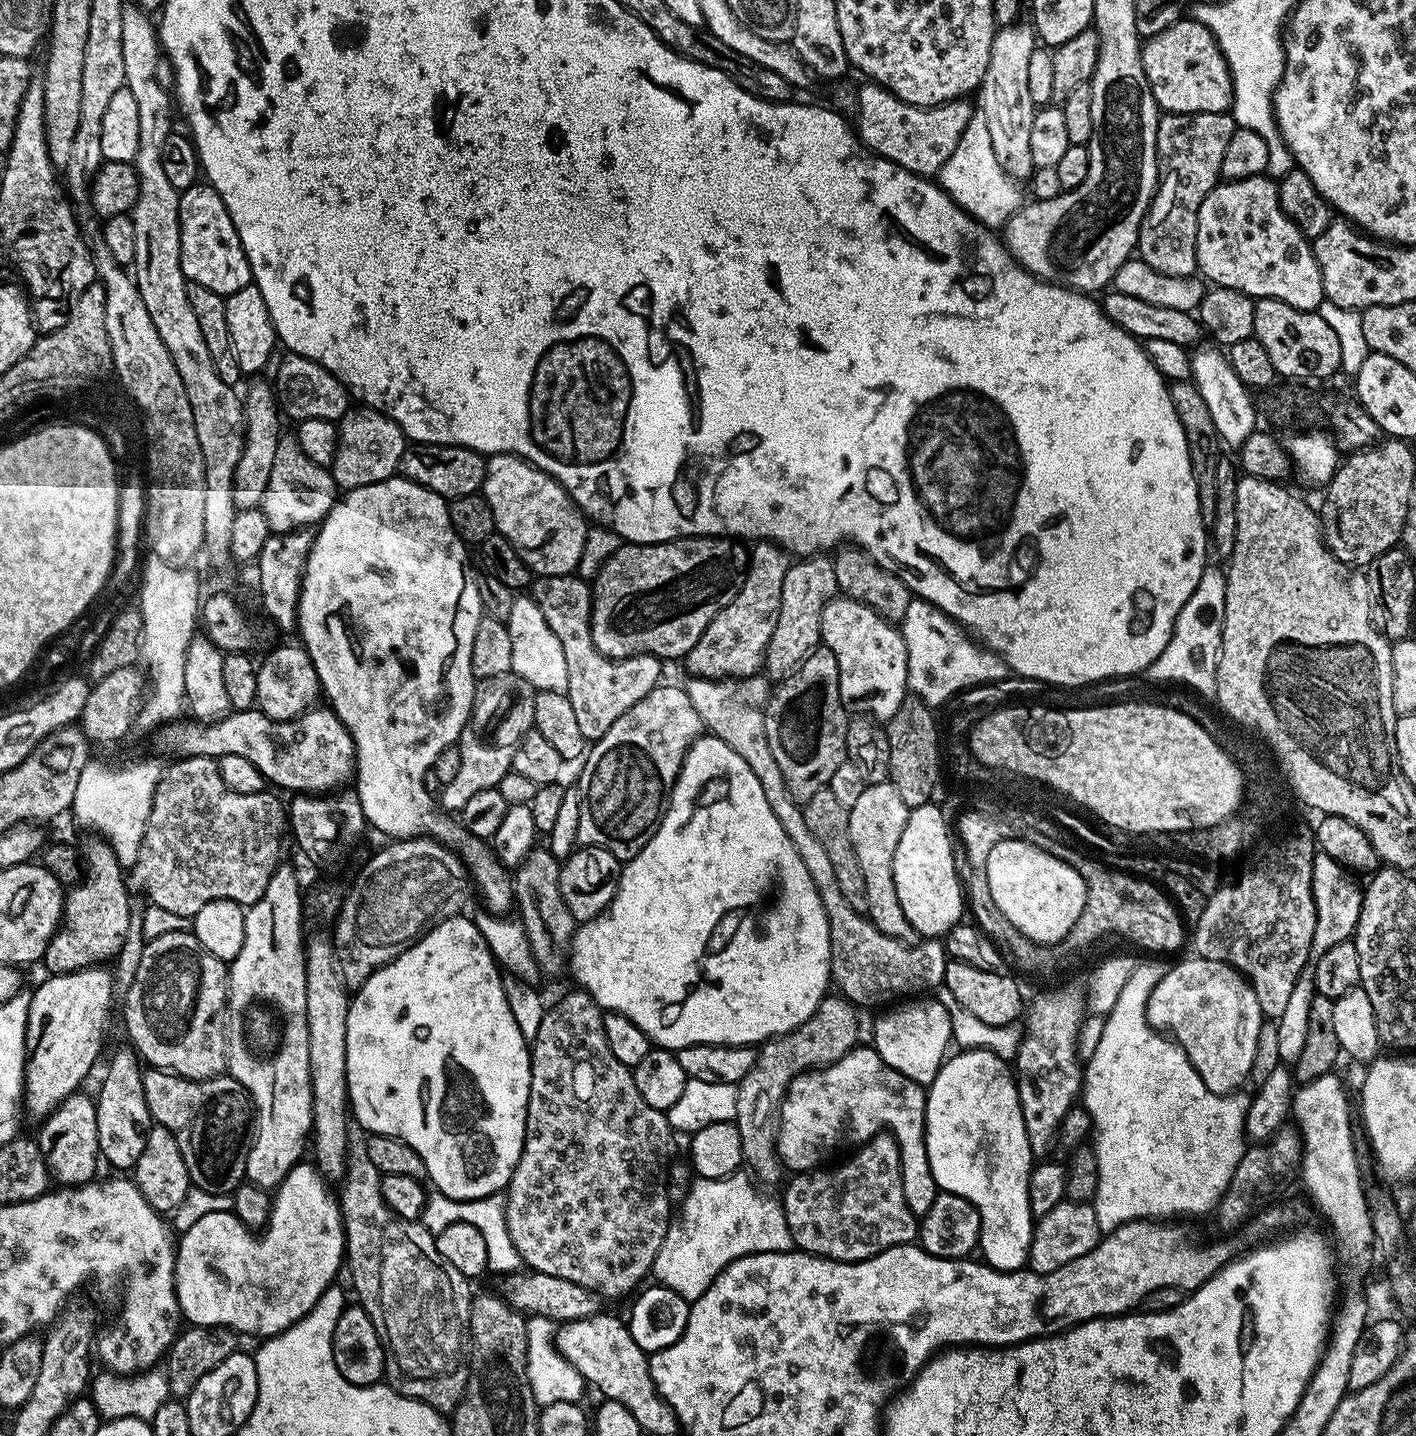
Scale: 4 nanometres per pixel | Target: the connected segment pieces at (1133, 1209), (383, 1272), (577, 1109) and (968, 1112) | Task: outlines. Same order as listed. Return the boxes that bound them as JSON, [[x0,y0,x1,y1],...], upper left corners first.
[[1082,958,1250,1233],[338,1130,474,1414],[506,990,670,1298],[924,1048,1034,1272]]

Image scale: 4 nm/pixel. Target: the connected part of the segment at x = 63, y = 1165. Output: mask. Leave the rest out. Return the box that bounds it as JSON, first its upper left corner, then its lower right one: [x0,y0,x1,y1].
[38,1090,100,1186]

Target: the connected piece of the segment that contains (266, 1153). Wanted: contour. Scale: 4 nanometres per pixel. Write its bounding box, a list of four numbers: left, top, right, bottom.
[227,862,312,1190]

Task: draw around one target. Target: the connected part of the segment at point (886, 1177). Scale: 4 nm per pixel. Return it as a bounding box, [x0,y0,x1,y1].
[782,1131,918,1264]

